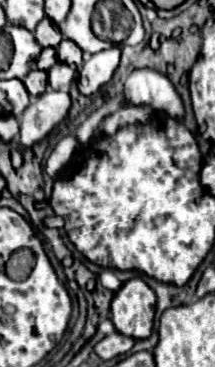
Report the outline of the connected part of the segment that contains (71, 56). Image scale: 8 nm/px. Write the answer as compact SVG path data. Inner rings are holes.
M62 40L62 44L58 44L56 52L58 52L60 62L66 62L70 66L80 66L82 64L82 50L72 40Z

